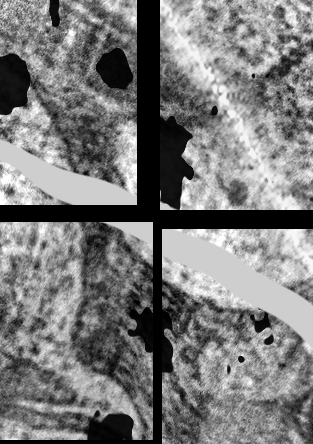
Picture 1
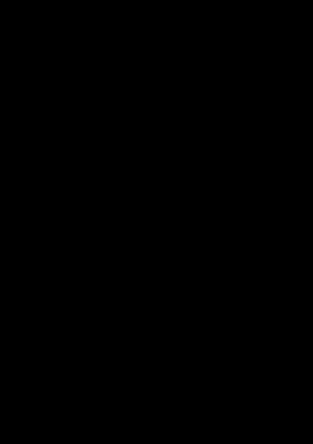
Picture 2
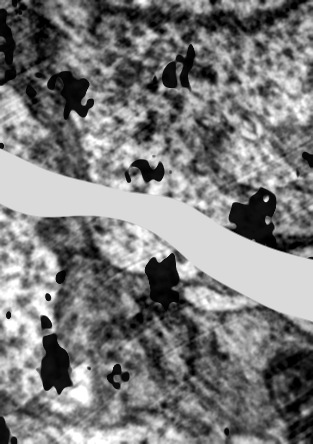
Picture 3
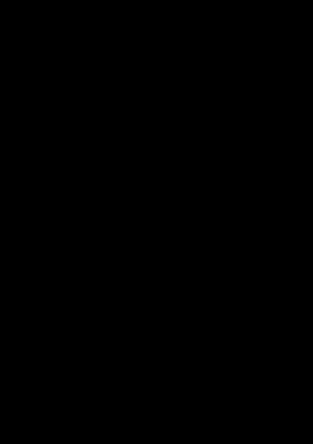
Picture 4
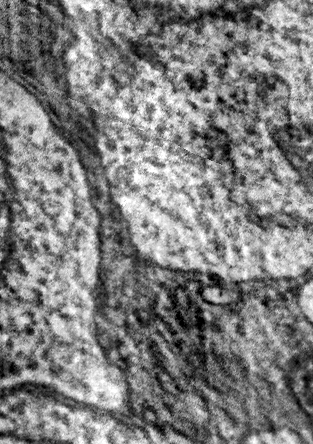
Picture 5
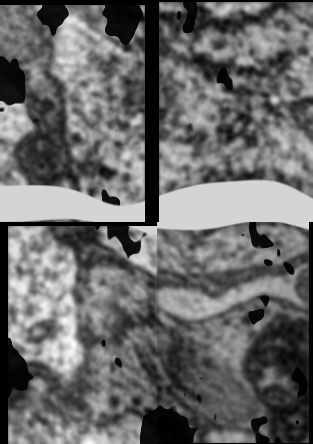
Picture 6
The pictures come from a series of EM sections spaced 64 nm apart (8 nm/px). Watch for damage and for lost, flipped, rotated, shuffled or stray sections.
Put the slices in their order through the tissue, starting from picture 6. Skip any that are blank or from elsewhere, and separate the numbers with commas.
6, 3, 5, 1

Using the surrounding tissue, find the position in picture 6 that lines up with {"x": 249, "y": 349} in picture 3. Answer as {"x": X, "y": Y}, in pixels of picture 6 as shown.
{"x": 239, "y": 346}

